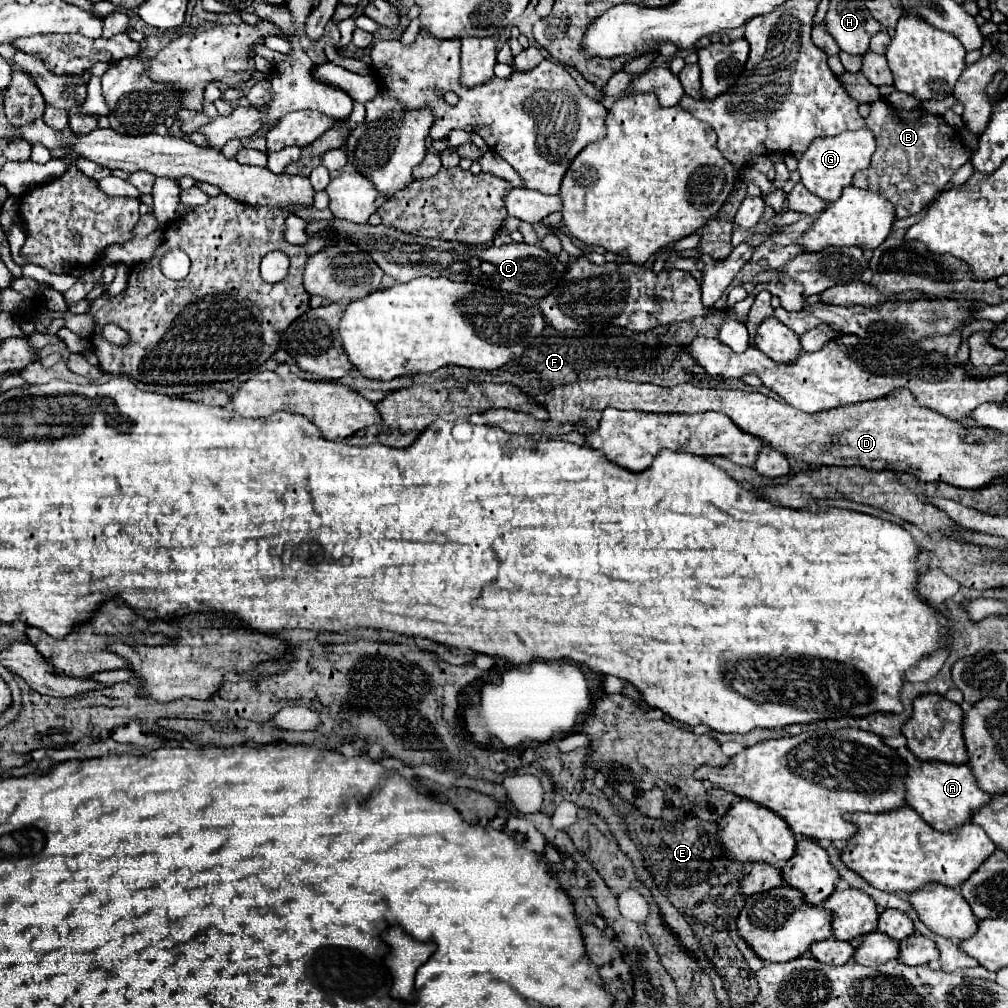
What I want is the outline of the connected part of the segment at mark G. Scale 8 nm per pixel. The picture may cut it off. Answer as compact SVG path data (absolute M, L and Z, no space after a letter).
M867 128L855 132L843 132L833 138L817 138L811 142L809 150L799 160L801 182L805 188L827 202L835 202L841 196L841 190L851 184L851 178L857 170L869 168L871 156L875 152L875 138L873 132Z

